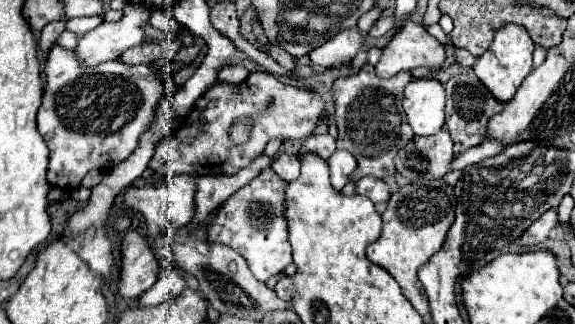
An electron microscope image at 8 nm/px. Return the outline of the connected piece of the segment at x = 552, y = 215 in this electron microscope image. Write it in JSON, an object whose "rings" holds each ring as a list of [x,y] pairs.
{"rings":[[[553,207],[553,209],[549,209],[545,215],[541,215],[541,219],[537,219],[537,223],[533,223],[523,235],[521,235],[521,239],[519,239],[519,243],[521,245],[537,245],[537,243],[543,243],[547,237],[549,237],[549,233],[551,233],[551,229],[553,227],[557,227],[557,207]]]}

